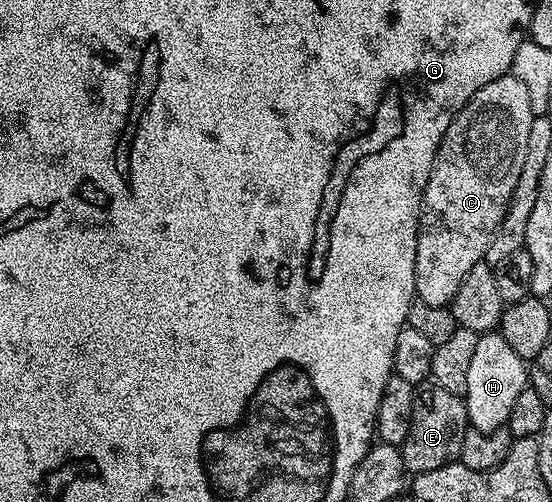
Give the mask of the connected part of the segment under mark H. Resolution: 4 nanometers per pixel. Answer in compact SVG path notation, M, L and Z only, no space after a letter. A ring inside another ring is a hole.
M498 331L482 333L477 342L477 351L473 353L473 363L469 365L469 386L467 387L467 418L470 427L482 432L492 432L504 427L513 410L513 401L521 395L521 390L528 387L529 368L525 361L505 342Z

